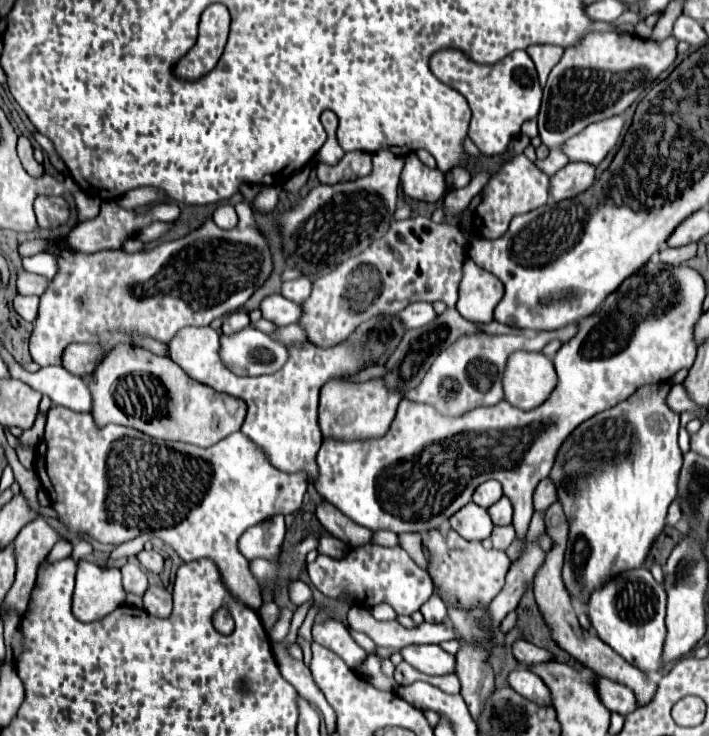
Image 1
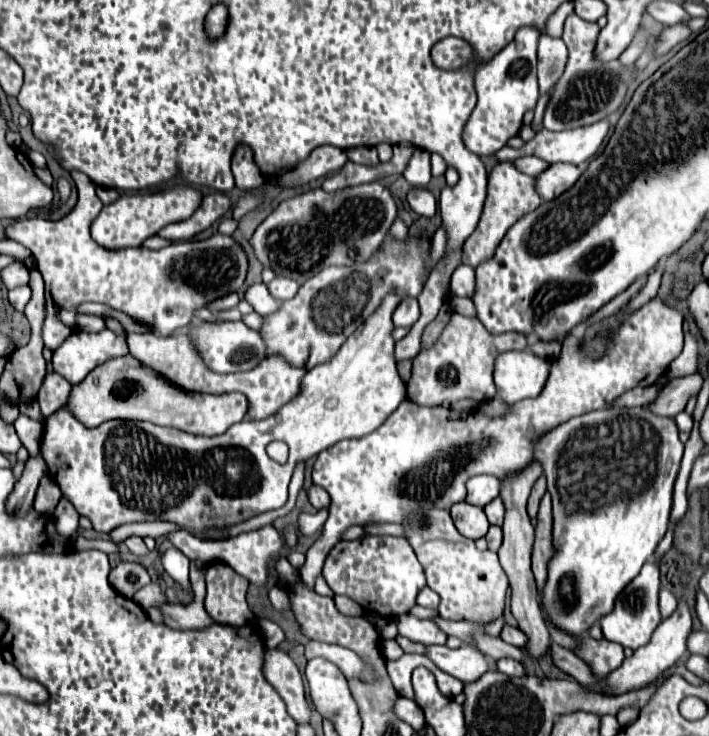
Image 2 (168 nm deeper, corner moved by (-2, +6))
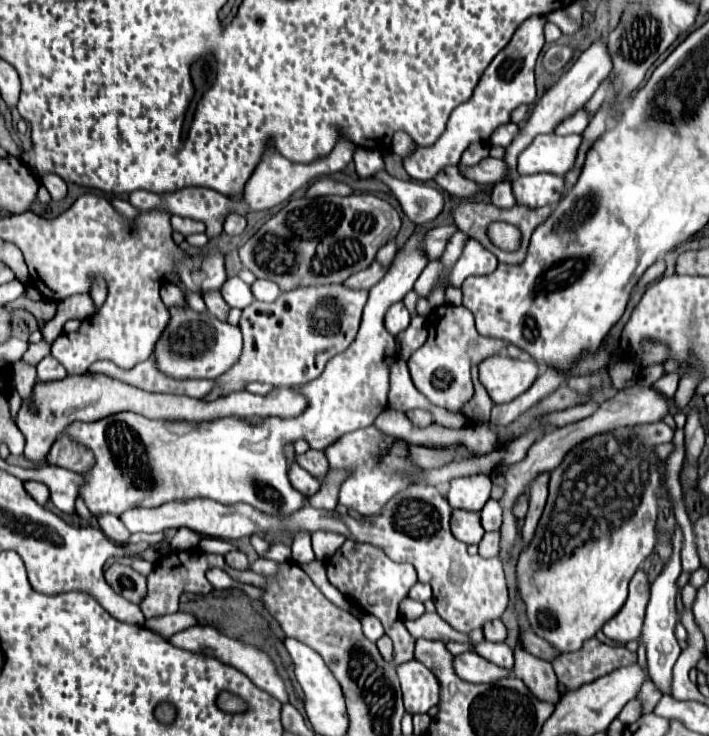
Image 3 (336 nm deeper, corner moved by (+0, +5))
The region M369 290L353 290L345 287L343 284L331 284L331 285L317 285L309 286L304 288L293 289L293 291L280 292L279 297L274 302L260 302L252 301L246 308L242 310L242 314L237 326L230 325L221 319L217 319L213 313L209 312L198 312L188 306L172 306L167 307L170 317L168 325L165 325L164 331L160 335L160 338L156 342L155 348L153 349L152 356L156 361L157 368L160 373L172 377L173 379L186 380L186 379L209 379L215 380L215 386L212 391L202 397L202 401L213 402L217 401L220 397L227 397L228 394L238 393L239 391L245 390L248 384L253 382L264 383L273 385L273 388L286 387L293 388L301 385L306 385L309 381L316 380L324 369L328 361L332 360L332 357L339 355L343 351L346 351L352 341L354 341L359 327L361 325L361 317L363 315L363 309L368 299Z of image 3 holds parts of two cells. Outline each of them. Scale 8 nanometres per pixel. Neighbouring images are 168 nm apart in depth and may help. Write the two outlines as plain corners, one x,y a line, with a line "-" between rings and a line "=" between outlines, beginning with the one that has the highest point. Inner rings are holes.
343,284
317,285
280,292
274,302
252,301
242,310
237,325
243,336
243,346
238,362
215,380
212,391
202,397
202,401
213,402
228,394
245,390
253,382
273,385
273,388
293,388
316,380
332,357
346,351
354,341
369,290
353,290
=
188,306
167,309
170,314
168,325
165,325
152,353
160,373
178,380
216,380
238,362
243,346
238,326
217,319
213,313
198,312

